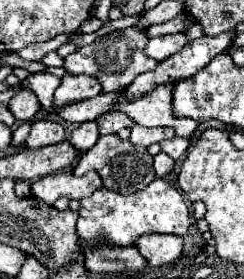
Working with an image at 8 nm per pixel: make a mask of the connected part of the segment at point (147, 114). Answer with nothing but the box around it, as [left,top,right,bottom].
[119,87,197,137]

